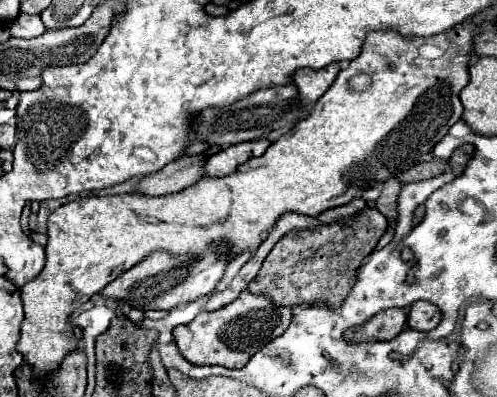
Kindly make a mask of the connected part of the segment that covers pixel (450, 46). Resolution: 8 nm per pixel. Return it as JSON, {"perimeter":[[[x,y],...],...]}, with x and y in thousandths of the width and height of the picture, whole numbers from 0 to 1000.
{"perimeter":[[[944,53],[944,63],[924,63],[924,68],[911,68],[895,83],[883,83],[875,93],[839,93],[839,98],[811,98],[803,93],[799,83],[742,83],[738,88],[738,103],[730,113],[730,128],[718,149],[710,149],[702,159],[698,174],[690,174],[674,209],[662,219],[662,229],[634,259],[630,280],[622,285],[622,295],[614,305],[602,305],[573,345],[557,350],[525,395],[513,395],[513,401],[501,401],[493,411],[485,411],[465,441],[453,441],[453,446],[408,446],[400,461],[360,481],[360,486],[344,486],[344,491],[324,491],[324,496],[300,496],[300,491],[288,491],[288,486],[252,486],[252,491],[207,491],[207,496],[163,496],[163,501],[151,501],[143,511],[131,511],[127,521],[119,521],[115,531],[107,531],[99,542],[99,582],[95,582],[95,622],[91,622],[91,637],[95,637],[95,668],[87,678],[87,688],[78,688],[78,698],[70,708],[58,708],[46,728],[42,728],[42,753],[46,753],[46,778],[50,778],[50,804],[42,814],[42,854],[34,864],[34,884],[50,899],[50,909],[58,919],[70,924],[70,945],[91,945],[99,940],[103,929],[111,929],[135,884],[147,884],[151,874],[139,869],[131,874],[127,859],[151,859],[151,849],[127,849],[131,839],[131,824],[139,814],[139,798],[171,763],[183,753],[183,743],[199,738],[203,728],[211,728],[227,703],[235,703],[243,688],[260,683],[264,673],[272,673],[276,662],[284,662],[292,647],[300,647],[300,637],[312,637],[312,632],[336,632],[344,642],[384,642],[392,652],[408,652],[421,632],[429,637],[449,637],[449,622],[461,622],[461,647],[477,647],[493,632],[513,632],[525,612],[529,612],[529,587],[533,582],[545,582],[557,562],[557,552],[581,531],[590,537],[602,537],[602,542],[622,542],[622,547],[642,547],[650,531],[658,526],[670,526],[670,521],[686,521],[718,496],[730,491],[730,476],[742,476],[742,471],[755,471],[751,461],[771,461],[779,456],[783,446],[795,446],[803,441],[807,431],[819,431],[827,426],[831,416],[839,416],[851,390],[859,390],[895,340],[899,330],[907,325],[907,315],[915,305],[928,300],[928,285],[932,285],[932,270],[928,270],[928,254],[924,254],[924,229],[940,214],[944,204],[944,184],[940,184],[940,164],[944,164],[944,144],[948,144],[948,93],[956,88],[960,78],[960,58]]]}

